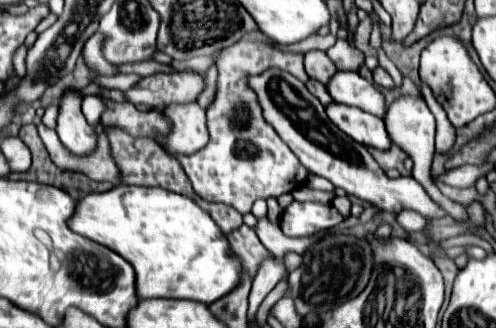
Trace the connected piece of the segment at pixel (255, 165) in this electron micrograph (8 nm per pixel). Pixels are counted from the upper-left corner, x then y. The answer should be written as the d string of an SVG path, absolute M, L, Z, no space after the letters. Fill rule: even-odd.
M254 31L242 37L238 43L222 49L216 61L218 89L214 101L208 105L210 143L192 155L172 155L178 159L200 197L214 203L226 203L240 213L250 213L256 199L270 199L282 193L292 193L296 187L304 185L310 175L300 165L296 155L284 145L274 127L266 123L258 95L248 85L248 77L260 75L260 71L272 67L292 73L302 83L308 81L302 55L276 51L268 43L270 39L266 39L260 31ZM298 173L302 173L302 183Z

